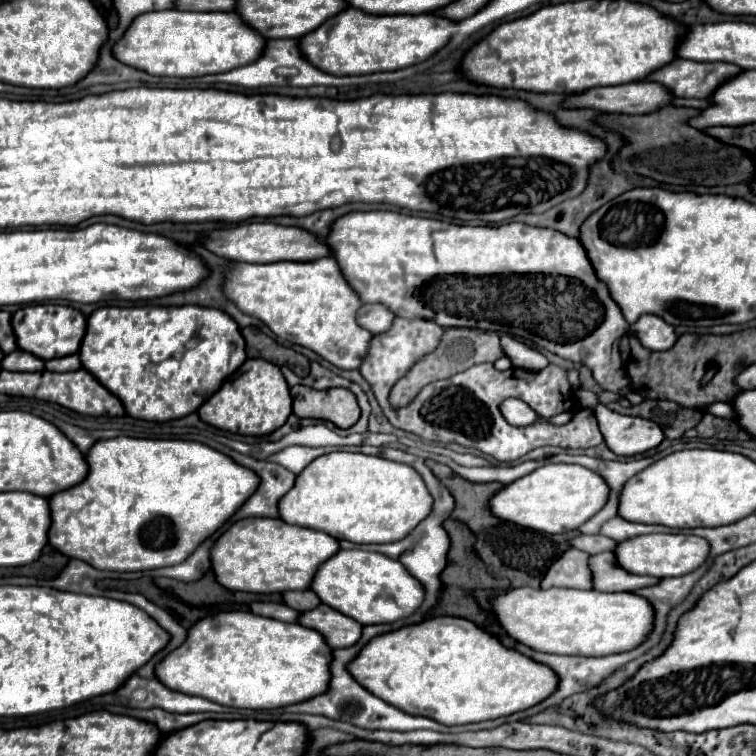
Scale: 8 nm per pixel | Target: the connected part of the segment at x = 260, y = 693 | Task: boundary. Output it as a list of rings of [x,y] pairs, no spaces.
[[[221,612],[213,618],[199,620],[189,630],[185,644],[157,664],[155,674],[167,688],[175,688],[177,692],[195,694],[223,706],[273,710],[301,704],[303,700],[323,692],[323,688],[327,688],[327,672],[331,672],[327,664],[331,664],[331,648],[327,640],[323,640],[323,636],[311,628],[257,616],[253,612]]]

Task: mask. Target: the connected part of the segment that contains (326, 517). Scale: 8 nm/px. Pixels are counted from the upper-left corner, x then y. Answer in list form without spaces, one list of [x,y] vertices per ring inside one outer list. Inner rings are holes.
[[[331,452],[313,460],[279,502],[285,522],[323,530],[337,540],[385,544],[407,536],[431,512],[431,494],[413,466],[353,452]]]

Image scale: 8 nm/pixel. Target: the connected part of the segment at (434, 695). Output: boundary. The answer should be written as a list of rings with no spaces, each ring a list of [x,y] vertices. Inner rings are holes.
[[[453,616],[429,618],[417,626],[403,626],[401,630],[373,638],[349,664],[349,672],[377,698],[407,714],[425,716],[445,726],[511,716],[543,702],[547,696],[551,696],[551,692],[555,692],[555,684],[559,684],[559,676],[555,676],[551,666],[523,656],[517,650],[505,648],[495,636],[481,630],[471,620]]]

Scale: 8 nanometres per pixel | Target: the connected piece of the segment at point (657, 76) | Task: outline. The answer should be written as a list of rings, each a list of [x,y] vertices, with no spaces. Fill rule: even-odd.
[[[675,60],[667,68],[653,72],[647,80],[661,82],[679,98],[709,98],[721,84],[743,70],[729,62]]]

